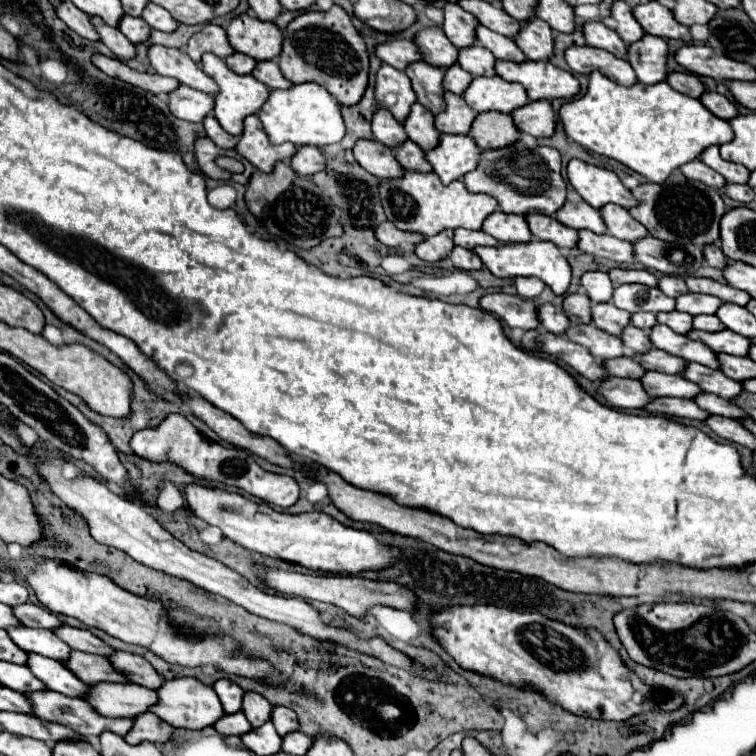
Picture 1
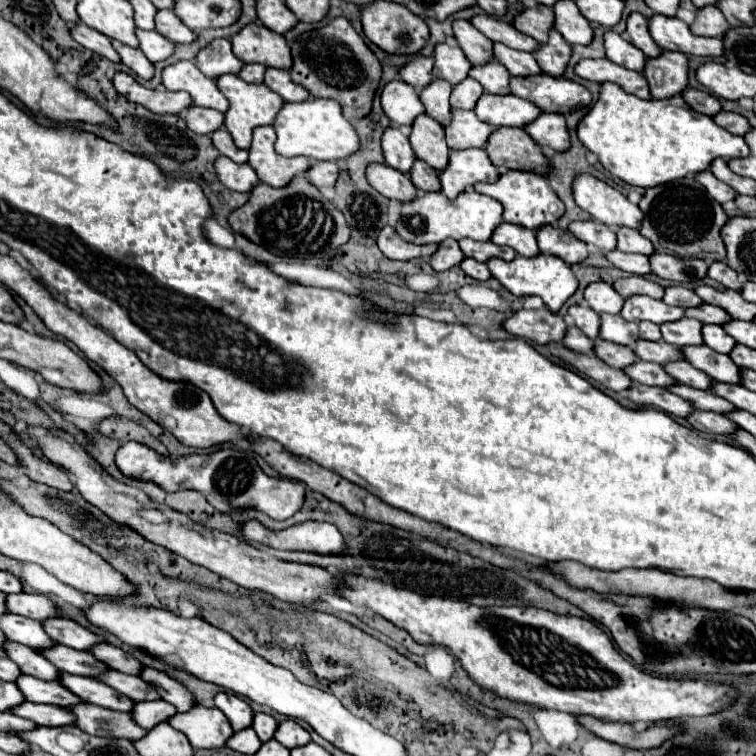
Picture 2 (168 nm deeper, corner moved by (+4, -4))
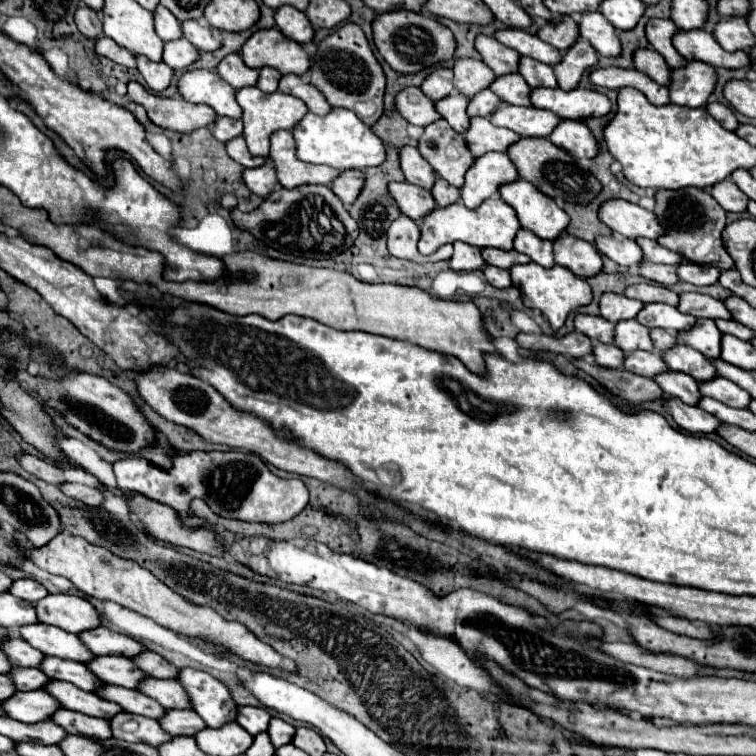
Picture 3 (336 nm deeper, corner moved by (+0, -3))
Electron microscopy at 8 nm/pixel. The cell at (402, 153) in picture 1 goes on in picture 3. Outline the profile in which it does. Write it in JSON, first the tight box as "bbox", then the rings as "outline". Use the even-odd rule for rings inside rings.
{"bbox":[430,177,458,207],"outline":[[[438,177],[438,179],[434,181],[430,193],[432,193],[432,197],[436,199],[436,203],[438,203],[440,207],[446,207],[446,205],[458,201],[458,189],[452,187],[450,183],[446,183],[442,177]]]}

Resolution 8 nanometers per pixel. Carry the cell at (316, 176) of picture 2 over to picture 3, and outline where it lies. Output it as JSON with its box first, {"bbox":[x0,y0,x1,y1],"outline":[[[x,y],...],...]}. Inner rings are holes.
{"bbox":[332,169,364,209],"outline":[[[348,169],[344,173],[340,173],[334,181],[332,181],[332,191],[340,197],[340,201],[344,203],[344,207],[348,209],[354,199],[358,197],[358,191],[362,189],[362,179],[364,173],[358,169]]]}

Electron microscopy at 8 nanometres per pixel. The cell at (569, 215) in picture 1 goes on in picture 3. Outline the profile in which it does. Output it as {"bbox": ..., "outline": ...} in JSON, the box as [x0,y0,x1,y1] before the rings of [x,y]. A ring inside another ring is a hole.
{"bbox":[594,233,644,267],"outline":[[[618,233],[598,235],[594,245],[602,255],[610,257],[612,261],[624,267],[636,267],[644,259],[642,249],[636,245],[634,239],[626,239],[624,235],[618,235]]]}

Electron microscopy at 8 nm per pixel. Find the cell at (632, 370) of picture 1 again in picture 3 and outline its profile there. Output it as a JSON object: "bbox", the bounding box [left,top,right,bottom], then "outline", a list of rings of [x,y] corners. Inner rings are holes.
{"bbox":[654,371,700,405],"outline":[[[664,371],[654,375],[654,381],[660,385],[660,389],[672,397],[682,399],[684,403],[696,405],[700,399],[700,391],[696,387],[696,381],[686,375],[686,373],[678,373],[678,371]]]}

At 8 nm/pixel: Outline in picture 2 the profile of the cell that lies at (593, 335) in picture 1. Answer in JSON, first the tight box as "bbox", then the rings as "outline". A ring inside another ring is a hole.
{"bbox":[596,338,638,368],"outline":[[[600,338],[596,340],[596,356],[614,368],[626,368],[638,360],[632,348],[622,348],[620,344],[610,344]]]}

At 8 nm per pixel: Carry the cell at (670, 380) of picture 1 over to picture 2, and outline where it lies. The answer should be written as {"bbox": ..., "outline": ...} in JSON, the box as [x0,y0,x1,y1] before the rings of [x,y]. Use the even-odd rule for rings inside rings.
{"bbox":[668,384,734,414],"outline":[[[678,384],[678,386],[672,386],[668,388],[670,392],[678,394],[680,398],[688,400],[696,410],[710,410],[710,412],[718,412],[718,414],[726,414],[726,412],[734,412],[734,406],[712,394],[712,392],[704,392],[704,390],[696,390],[696,388],[690,388],[690,386],[684,386],[684,384]]]}

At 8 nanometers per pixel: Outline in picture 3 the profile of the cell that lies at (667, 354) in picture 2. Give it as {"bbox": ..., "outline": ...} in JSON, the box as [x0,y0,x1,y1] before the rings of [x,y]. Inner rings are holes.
{"bbox":[662,345,716,381],"outline":[[[674,345],[674,347],[666,349],[666,351],[662,351],[662,359],[670,369],[688,373],[696,381],[714,379],[714,375],[716,375],[710,361],[706,357],[702,357],[700,351],[690,349],[688,345]]]}

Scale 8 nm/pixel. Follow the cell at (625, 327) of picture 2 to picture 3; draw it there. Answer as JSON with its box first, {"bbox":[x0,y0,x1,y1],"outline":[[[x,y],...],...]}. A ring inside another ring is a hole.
{"bbox":[614,319,654,353],"outline":[[[636,319],[614,323],[614,345],[620,347],[624,353],[630,353],[636,349],[652,351],[654,347],[648,337],[648,327],[640,325]]]}

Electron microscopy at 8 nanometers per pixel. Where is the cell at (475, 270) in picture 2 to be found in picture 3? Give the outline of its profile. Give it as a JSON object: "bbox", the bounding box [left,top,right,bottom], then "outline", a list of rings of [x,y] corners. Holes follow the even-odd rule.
{"bbox":[482,265,510,287],"outline":[[[484,265],[482,267],[482,273],[486,277],[486,281],[494,287],[510,287],[510,273],[506,269],[498,269],[498,267],[492,267],[492,265]]]}

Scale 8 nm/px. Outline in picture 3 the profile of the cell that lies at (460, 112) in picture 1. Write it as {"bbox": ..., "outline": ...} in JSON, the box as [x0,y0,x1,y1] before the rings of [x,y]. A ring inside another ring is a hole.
{"bbox":[462,117,520,157],"outline":[[[472,117],[470,127],[462,137],[474,157],[488,151],[506,151],[508,145],[520,139],[520,135],[514,135],[510,129],[494,127],[486,117]]]}

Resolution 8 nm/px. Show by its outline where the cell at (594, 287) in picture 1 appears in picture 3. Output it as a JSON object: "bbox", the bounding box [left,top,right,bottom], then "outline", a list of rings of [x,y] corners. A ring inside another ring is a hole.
{"bbox":[600,293,642,323],"outline":[[[602,293],[600,297],[600,315],[612,323],[622,319],[634,319],[636,313],[642,309],[642,301],[628,299],[626,295],[618,293]]]}

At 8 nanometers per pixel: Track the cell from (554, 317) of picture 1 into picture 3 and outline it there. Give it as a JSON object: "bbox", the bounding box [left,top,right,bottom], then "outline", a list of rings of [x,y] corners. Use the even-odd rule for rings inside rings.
{"bbox":[592,343,624,367],"outline":[[[596,343],[594,349],[592,349],[592,357],[602,367],[620,367],[622,359],[624,359],[624,351],[618,349],[616,345]]]}

